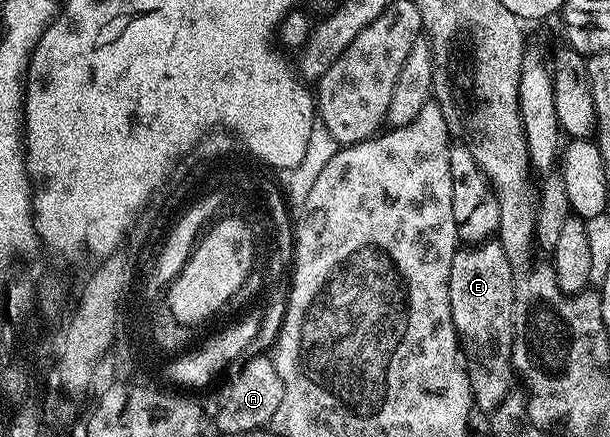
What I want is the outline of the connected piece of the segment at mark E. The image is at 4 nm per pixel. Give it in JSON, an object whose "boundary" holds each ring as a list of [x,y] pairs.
{"boundary":[[[487,240],[471,248],[460,248],[452,260],[448,292],[452,304],[452,320],[462,347],[462,356],[466,360],[466,375],[475,407],[479,411],[494,412],[512,393],[513,386],[510,385],[516,382],[514,364],[510,361],[510,349],[514,343],[514,269],[501,242]]]}

